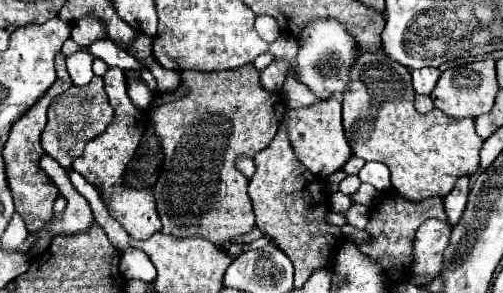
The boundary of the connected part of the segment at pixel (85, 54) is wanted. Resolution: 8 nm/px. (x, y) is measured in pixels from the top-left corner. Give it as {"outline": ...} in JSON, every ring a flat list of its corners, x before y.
{"outline":[[80,49,74,55,66,57,66,67,68,67,68,73,70,73,74,85,90,83,90,79,94,77,92,61,94,61,94,55,88,49]]}

